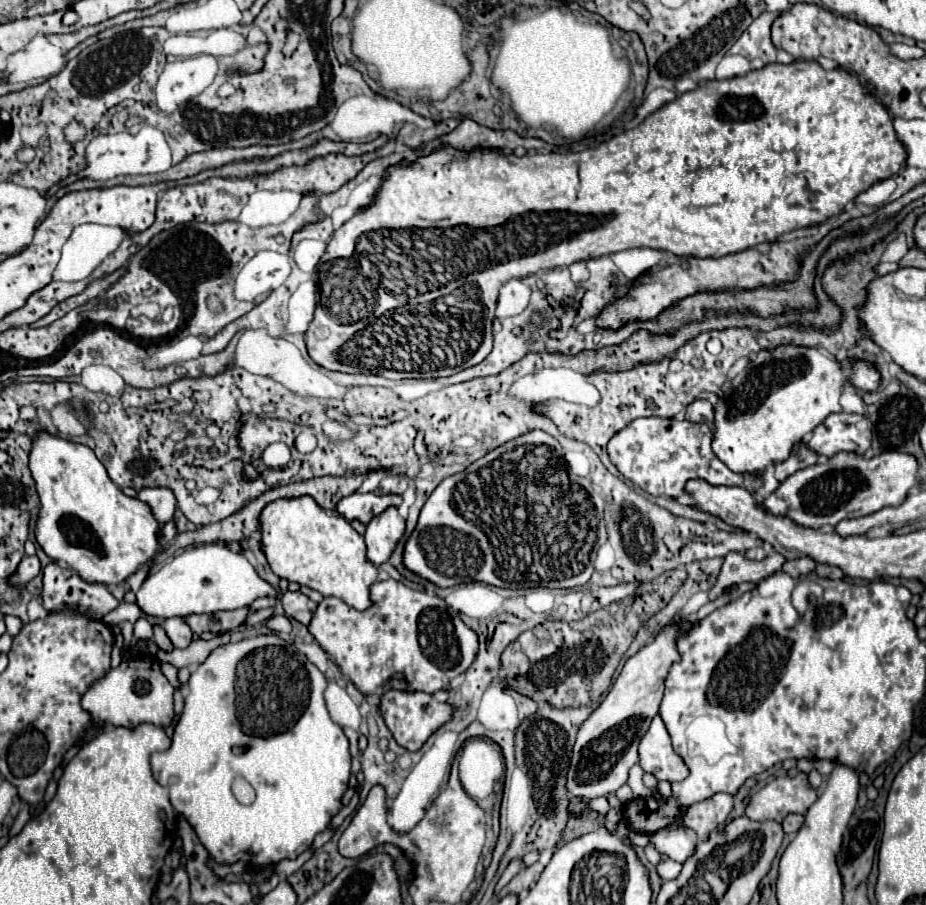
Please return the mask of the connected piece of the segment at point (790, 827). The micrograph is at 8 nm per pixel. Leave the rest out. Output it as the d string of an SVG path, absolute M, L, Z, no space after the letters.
M789 814L785 820L783 820L783 830L785 834L791 834L791 832L797 832L803 824L803 816L801 814Z

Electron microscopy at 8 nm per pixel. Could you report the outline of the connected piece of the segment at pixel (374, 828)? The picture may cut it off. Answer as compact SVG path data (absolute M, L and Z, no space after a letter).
M373 786L361 808L355 812L351 824L339 838L339 852L347 858L359 858L371 848L389 842L393 828L387 824L385 788Z

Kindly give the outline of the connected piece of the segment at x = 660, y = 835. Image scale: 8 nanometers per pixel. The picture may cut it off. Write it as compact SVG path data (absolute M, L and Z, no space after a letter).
M669 824L663 830L657 830L651 836L651 844L663 854L669 856L675 862L685 862L695 854L697 846L697 834L687 828L685 824Z

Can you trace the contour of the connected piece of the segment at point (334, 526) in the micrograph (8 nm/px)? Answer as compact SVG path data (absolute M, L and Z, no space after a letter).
M311 496L279 498L259 514L261 552L279 578L335 596L355 610L369 608L369 584L377 582L377 566L365 560L365 542L343 516L329 516Z

